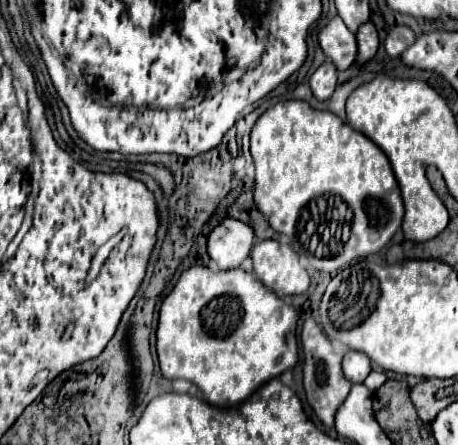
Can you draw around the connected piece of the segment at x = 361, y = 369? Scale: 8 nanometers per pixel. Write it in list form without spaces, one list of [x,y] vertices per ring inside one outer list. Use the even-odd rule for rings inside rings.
[[[348,349],[346,355],[344,355],[344,359],[342,359],[342,371],[344,371],[344,377],[350,383],[364,383],[364,379],[372,371],[370,359],[364,353],[360,353],[360,351]]]

